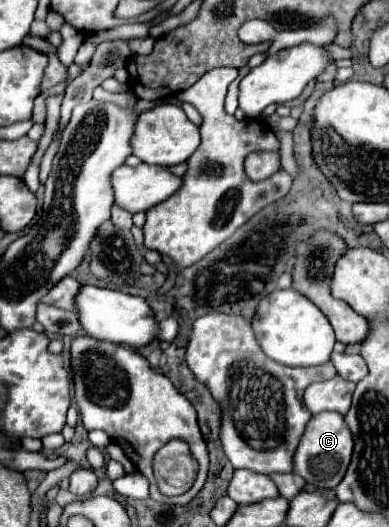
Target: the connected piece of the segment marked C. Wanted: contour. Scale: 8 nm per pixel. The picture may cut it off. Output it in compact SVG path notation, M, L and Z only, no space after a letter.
M319 412L307 422L305 434L295 452L295 472L301 474L307 480L307 484L315 484L321 488L335 488L345 476L345 470L351 462L351 452L353 452L353 436L343 416L337 412Z

